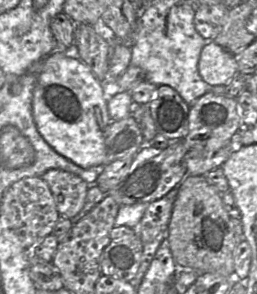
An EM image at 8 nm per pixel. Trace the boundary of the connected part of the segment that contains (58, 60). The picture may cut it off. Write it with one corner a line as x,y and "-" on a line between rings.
58,48
51,53
37,75
32,112
35,124
45,141
60,155
88,169
104,166
106,129
111,123
108,98
101,83
79,57

